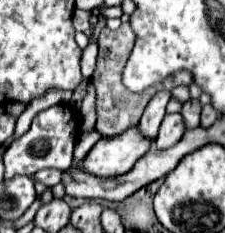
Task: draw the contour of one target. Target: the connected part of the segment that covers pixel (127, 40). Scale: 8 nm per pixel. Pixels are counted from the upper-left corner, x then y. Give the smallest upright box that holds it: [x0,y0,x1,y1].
[90,23,192,137]

